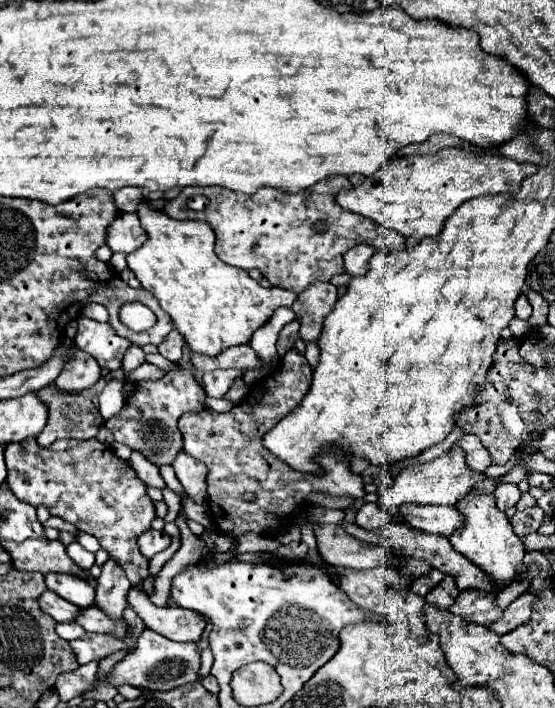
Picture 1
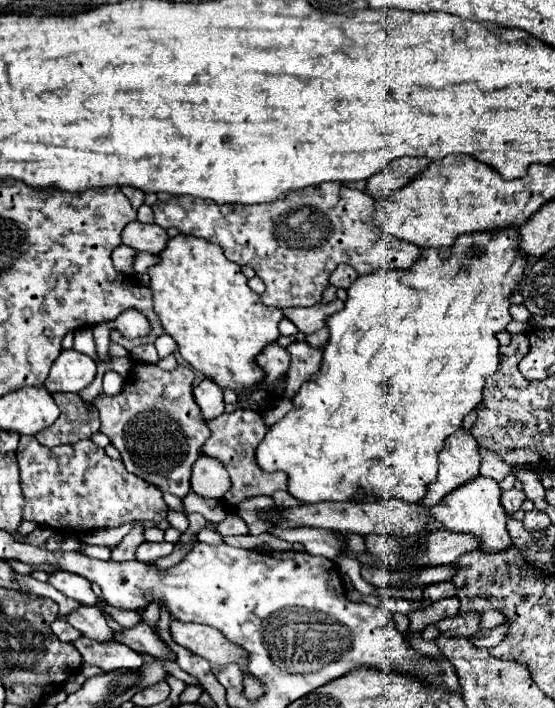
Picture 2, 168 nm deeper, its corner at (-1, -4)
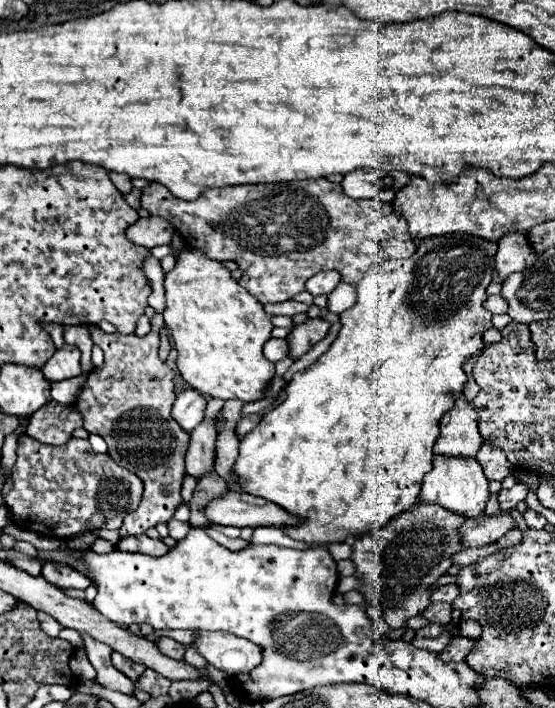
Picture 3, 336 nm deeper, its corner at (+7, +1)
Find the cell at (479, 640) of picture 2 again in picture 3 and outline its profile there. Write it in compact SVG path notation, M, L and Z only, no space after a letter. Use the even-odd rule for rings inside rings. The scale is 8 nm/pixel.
M453 637L451 639L451 643L439 653L439 659L443 659L443 661L447 661L447 663L451 663L451 661L465 661L465 657L467 657L467 653L473 649L473 645L475 645L475 641L473 639L467 639L467 637Z

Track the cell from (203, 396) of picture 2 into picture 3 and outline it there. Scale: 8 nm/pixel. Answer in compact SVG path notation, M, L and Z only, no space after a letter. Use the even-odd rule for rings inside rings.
M187 389L187 391L177 395L177 401L173 403L171 415L183 427L183 431L191 433L205 415L205 403L207 401L203 399L201 393L197 393L195 389Z

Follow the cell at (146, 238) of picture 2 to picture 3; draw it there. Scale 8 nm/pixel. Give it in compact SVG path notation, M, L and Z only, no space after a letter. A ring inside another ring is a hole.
M147 217L147 219L139 219L135 227L131 225L127 229L127 239L147 249L153 249L157 245L169 245L173 239L173 233L175 229L171 227L171 223L159 217Z

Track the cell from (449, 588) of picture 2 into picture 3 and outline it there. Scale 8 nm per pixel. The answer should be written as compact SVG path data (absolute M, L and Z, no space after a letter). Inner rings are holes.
M441 585L431 593L431 601L443 601L443 603L453 603L459 595L457 585Z

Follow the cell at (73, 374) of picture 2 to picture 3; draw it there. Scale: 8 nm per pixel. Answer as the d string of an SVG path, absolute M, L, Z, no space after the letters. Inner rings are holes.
M63 345L61 349L55 351L55 355L47 361L47 365L43 365L43 375L49 381L65 381L71 377L77 377L81 373L81 351L73 345Z

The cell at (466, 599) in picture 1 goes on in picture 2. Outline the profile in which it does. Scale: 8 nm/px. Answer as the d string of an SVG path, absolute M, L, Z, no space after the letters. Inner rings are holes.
M465 612L465 614L457 614L453 618L439 620L437 630L445 632L447 636L471 638L471 636L475 636L475 632L479 632L479 624L481 624L479 612Z

